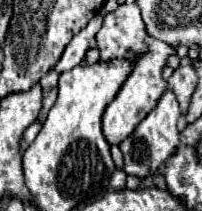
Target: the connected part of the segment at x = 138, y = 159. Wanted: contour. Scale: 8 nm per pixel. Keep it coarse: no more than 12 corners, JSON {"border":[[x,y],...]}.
{"border":[[172,90],[120,144],[124,172],[150,176],[178,146]]}

